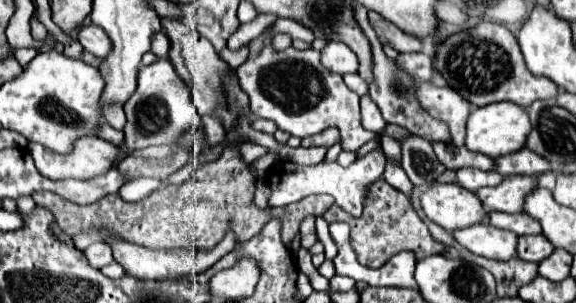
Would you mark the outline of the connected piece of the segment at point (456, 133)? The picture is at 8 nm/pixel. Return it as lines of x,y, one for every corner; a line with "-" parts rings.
417,81
417,97
431,117
449,125
453,143
457,147
465,145
465,123
471,113
471,103
465,103
451,87
437,87
425,81

